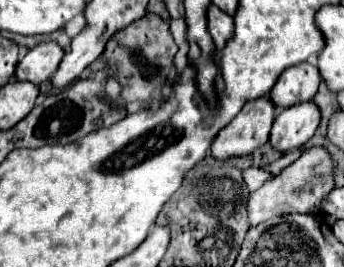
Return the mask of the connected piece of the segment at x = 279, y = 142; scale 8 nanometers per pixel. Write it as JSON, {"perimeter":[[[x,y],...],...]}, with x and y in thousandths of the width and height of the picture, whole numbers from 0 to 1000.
{"perimeter":[[[878,378],[866,393],[831,401],[808,423],[791,468],[785,536],[797,558],[831,573],[843,558],[878,551],[895,521],[913,513],[930,468],[930,408],[901,378]]]}

